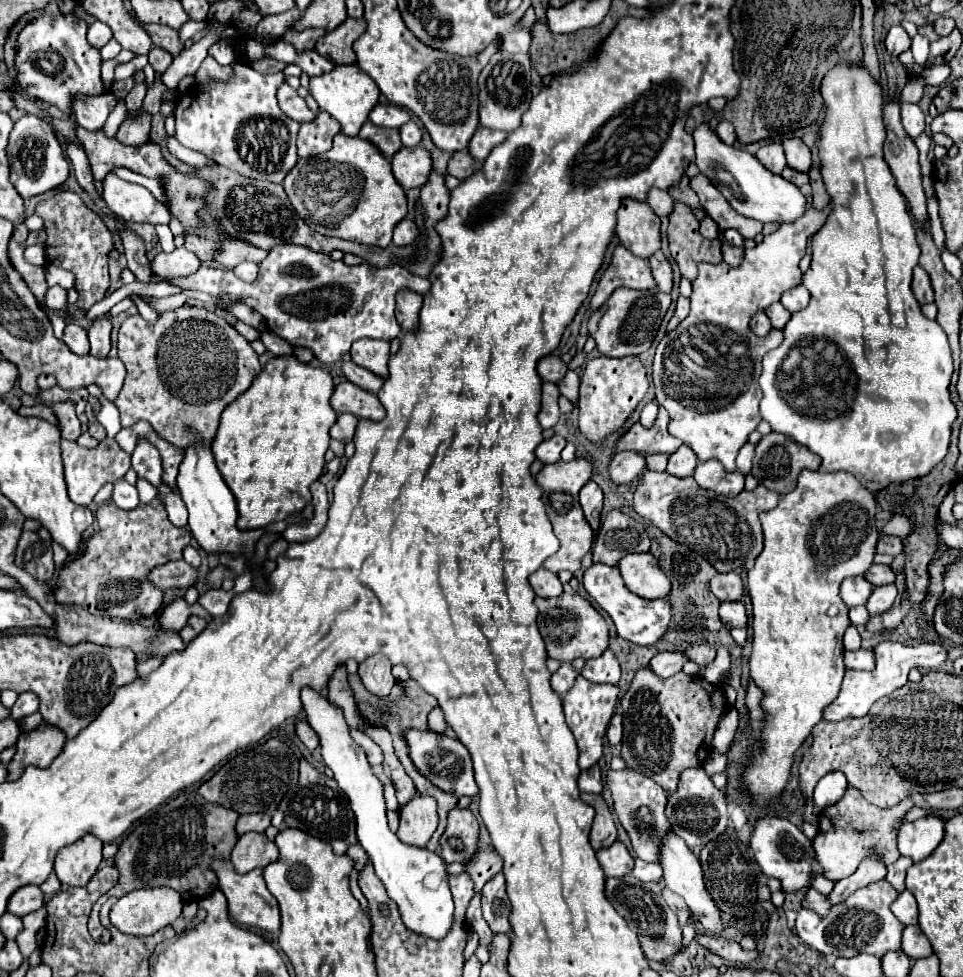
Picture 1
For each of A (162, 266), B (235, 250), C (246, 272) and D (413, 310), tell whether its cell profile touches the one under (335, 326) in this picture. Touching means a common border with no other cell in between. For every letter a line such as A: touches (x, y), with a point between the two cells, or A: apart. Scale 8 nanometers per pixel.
A: touches (185, 276)
B: touches (264, 258)
C: touches (246, 281)
D: touches (395, 303)

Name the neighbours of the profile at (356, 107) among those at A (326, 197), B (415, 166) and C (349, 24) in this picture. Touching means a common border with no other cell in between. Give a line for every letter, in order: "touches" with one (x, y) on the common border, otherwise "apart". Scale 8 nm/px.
A: touches (348, 134)
B: apart
C: touches (345, 64)

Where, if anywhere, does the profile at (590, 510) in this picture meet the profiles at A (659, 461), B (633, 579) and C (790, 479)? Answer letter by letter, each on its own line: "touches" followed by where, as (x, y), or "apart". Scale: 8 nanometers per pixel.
A: apart
B: apart
C: apart

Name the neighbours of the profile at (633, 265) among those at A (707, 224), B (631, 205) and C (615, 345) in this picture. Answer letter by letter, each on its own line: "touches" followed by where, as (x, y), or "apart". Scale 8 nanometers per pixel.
A: apart
B: touches (632, 252)
C: touches (623, 286)

